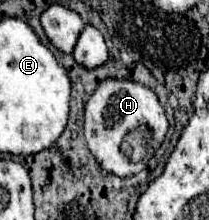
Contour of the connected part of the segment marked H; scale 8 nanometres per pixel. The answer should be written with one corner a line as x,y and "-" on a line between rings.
107,78
97,86
97,90
91,94
91,98
85,104
85,142
87,142
87,148
97,158
97,162
115,176
125,178
125,176
133,176
133,174
141,172
147,166
149,158
153,156
149,152
147,158
143,158
141,162
131,162
121,154
121,140
125,138
125,134
129,130
133,130
141,124
151,126
153,140
155,140
153,150
157,150
163,144
165,134
169,130
167,112
161,106
157,94
139,82

